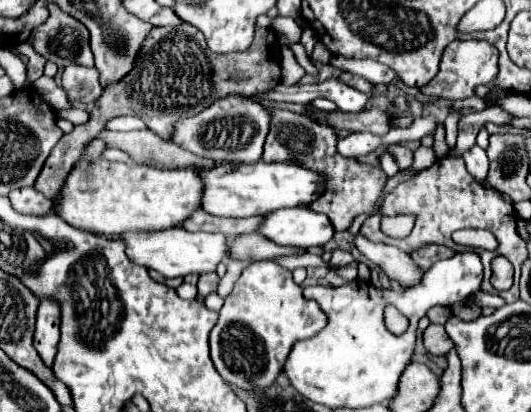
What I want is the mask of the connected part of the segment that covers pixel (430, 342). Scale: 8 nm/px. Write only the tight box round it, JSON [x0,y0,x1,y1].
[423,324,451,356]

